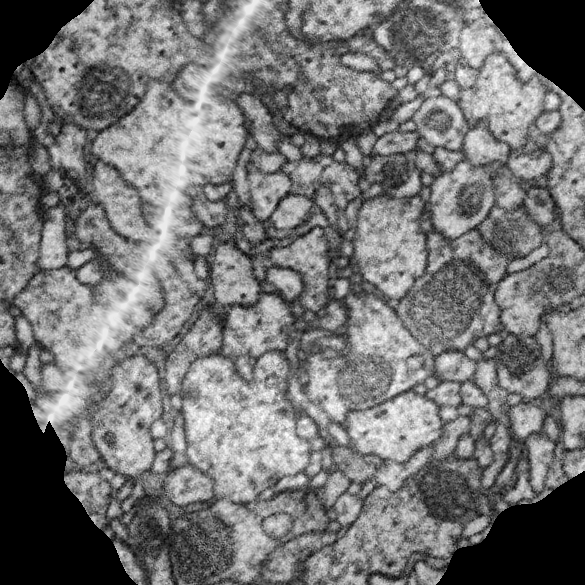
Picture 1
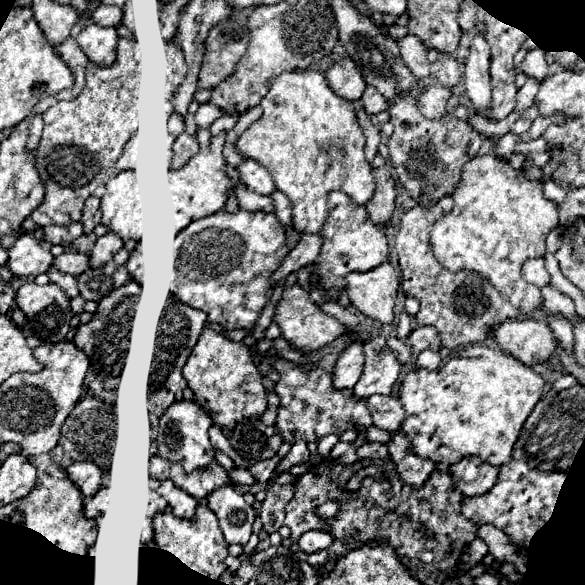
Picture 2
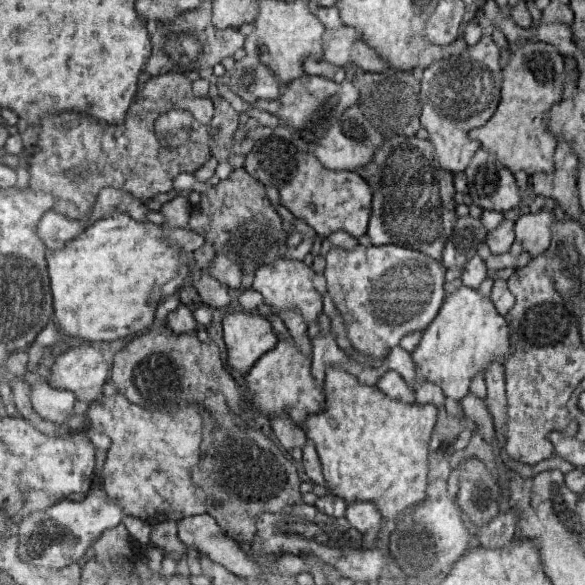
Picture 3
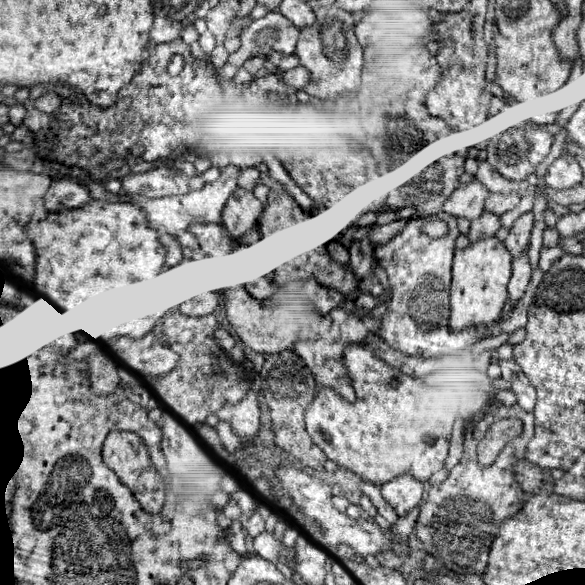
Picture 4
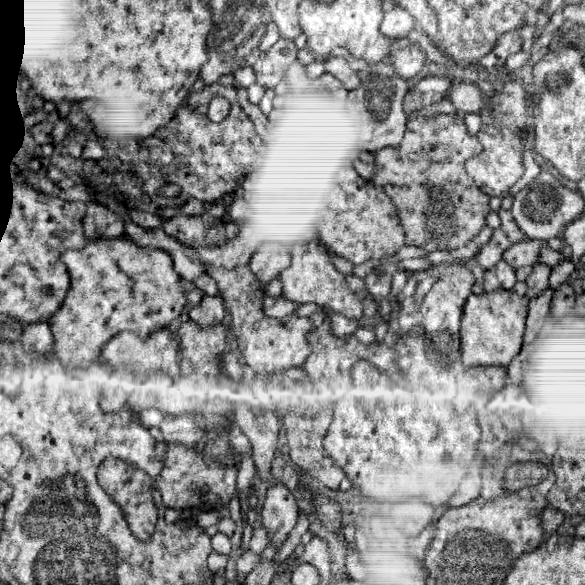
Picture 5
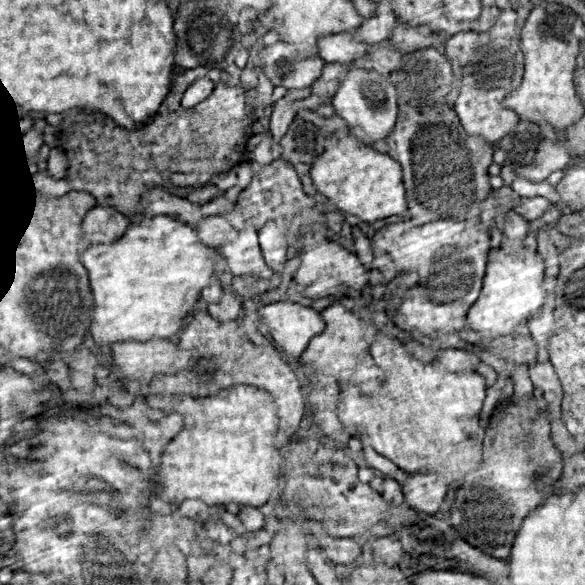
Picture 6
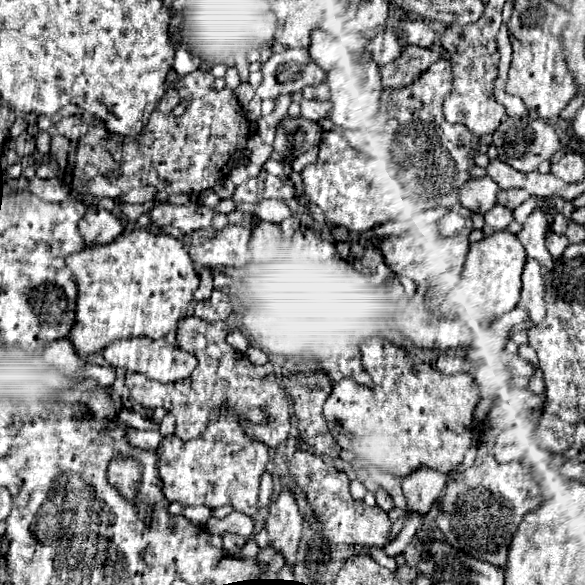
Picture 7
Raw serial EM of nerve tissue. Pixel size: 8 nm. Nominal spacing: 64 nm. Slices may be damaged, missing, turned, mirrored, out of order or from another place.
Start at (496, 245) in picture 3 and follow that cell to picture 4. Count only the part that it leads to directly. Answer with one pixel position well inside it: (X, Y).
(498, 204)

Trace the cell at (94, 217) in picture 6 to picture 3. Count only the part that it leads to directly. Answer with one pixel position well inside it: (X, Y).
(55, 230)

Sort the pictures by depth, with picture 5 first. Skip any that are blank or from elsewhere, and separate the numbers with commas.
5, 4, 7, 1, 6, 2, 3

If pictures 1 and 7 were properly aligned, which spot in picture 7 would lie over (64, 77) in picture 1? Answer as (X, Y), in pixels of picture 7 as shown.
(13, 328)

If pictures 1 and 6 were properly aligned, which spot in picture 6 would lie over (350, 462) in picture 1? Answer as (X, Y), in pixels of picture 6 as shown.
(508, 344)

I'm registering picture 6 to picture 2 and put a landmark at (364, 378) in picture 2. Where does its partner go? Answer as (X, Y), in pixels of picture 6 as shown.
(254, 249)

